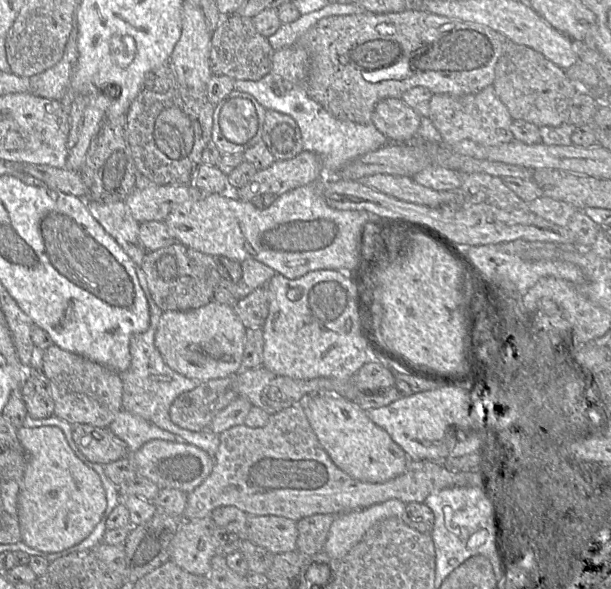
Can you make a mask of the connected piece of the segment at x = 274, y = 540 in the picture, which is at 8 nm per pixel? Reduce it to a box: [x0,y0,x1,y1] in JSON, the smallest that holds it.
[248,515,297,555]

